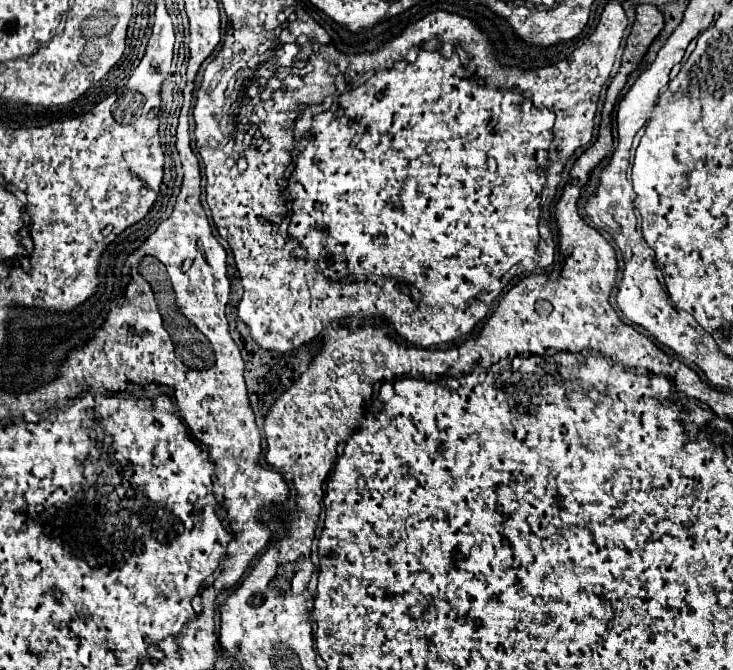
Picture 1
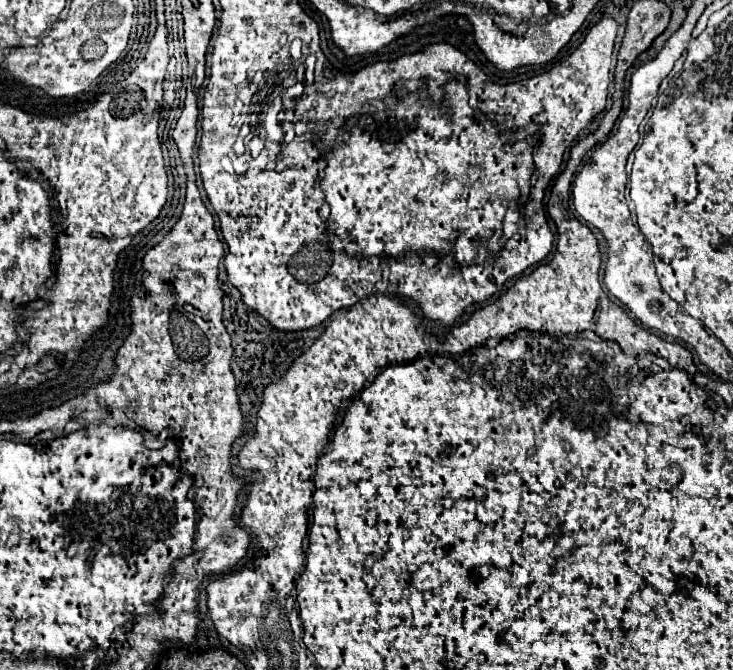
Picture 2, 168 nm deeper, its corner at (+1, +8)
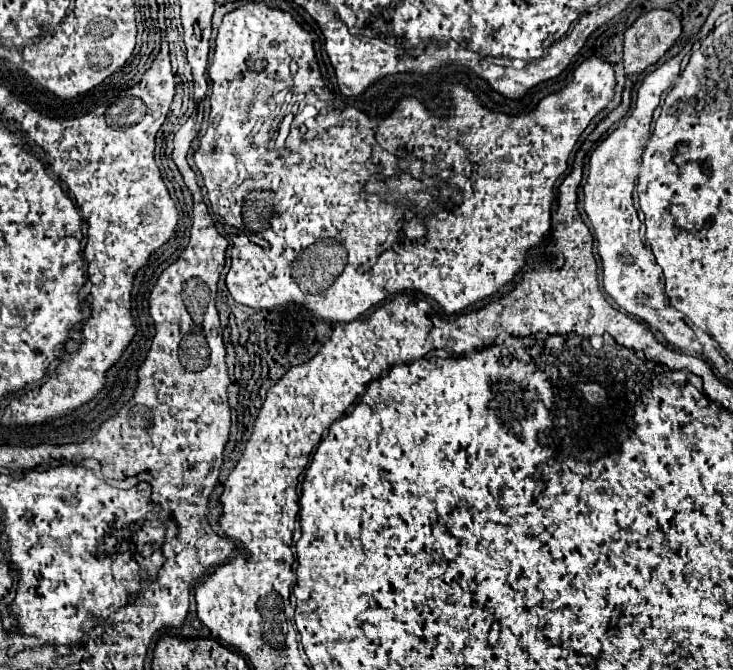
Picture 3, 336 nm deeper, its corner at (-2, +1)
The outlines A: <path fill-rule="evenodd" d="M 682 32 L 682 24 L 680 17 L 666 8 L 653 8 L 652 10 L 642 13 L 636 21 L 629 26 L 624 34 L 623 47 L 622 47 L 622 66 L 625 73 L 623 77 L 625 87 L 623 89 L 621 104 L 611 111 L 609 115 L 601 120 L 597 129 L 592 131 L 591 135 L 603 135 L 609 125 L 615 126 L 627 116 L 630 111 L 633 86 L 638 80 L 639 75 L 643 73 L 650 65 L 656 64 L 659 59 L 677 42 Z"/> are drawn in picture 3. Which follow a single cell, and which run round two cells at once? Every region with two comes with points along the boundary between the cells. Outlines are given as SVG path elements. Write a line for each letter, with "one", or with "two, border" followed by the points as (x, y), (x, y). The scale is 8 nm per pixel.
A: one

